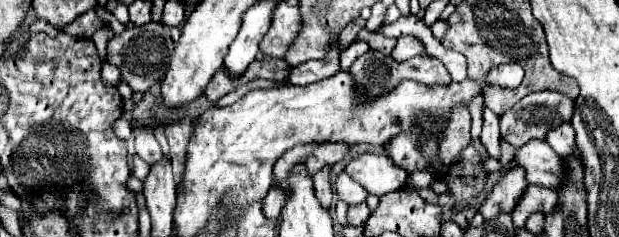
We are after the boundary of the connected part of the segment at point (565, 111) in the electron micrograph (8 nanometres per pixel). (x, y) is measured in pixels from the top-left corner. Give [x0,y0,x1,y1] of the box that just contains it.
[500,91,574,147]

